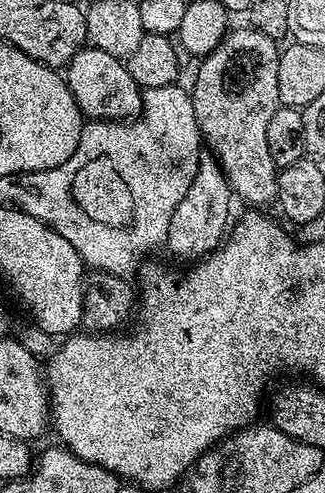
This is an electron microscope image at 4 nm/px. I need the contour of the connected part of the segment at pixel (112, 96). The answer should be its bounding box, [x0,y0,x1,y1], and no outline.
[66,44,144,121]

